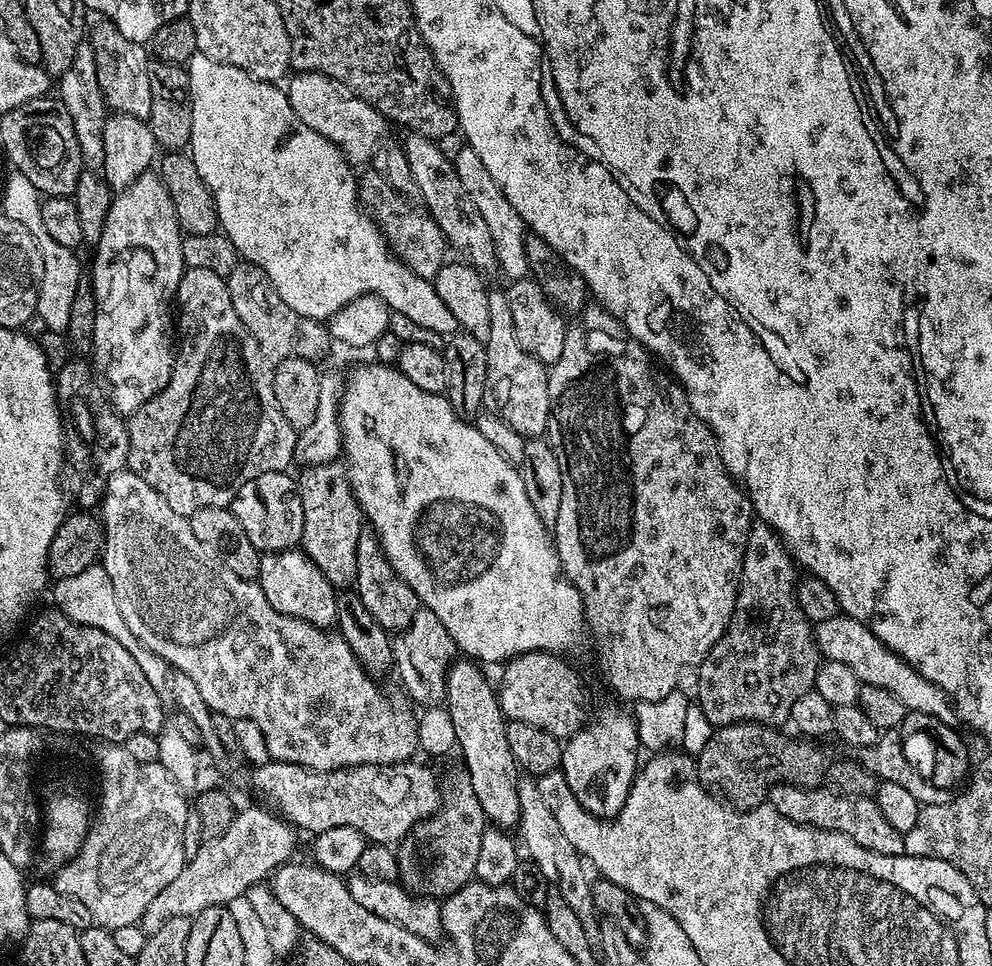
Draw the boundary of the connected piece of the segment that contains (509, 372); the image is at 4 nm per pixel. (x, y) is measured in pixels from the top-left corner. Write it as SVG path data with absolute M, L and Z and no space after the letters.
M489 291L490 338L484 342L486 366L488 367L488 390L491 407L497 416L510 422L518 434L526 438L540 438L548 431L550 418L550 390L548 368L534 358L518 342L514 334L514 321L510 315L510 302L503 291Z

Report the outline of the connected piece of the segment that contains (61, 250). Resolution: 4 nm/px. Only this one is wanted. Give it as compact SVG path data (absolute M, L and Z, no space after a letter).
M12 170L9 171L8 181L4 184L4 208L3 215L10 217L14 222L26 226L38 242L38 250L42 254L42 282L38 290L38 302L36 303L36 316L44 323L43 327L50 332L67 333L70 322L70 306L74 302L74 290L78 290L78 282L82 279L80 272L80 260L77 253L66 246L58 246L54 238L46 231L46 225L42 223L40 202L42 193L26 178L26 174Z

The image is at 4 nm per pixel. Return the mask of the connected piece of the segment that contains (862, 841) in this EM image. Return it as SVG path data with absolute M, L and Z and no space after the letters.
M775 784L768 791L767 803L771 804L774 810L778 810L782 818L790 818L790 822L846 834L850 842L858 842L858 846L866 846L866 850L874 850L874 854L904 855L904 833L894 830L894 826L886 822L882 810L878 810L873 798L843 796L827 786L800 788L796 784Z

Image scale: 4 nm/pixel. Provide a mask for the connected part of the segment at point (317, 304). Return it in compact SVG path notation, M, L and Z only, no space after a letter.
M197 51L189 58L186 67L190 78L190 102L192 103L190 155L194 166L198 166L198 174L202 174L202 182L206 182L206 186L214 198L219 227L224 235L230 238L230 242L234 242L241 257L247 263L258 266L264 271L266 278L270 278L274 290L278 290L282 302L286 302L286 306L290 306L290 310L311 320L327 322L332 316L338 314L340 308L359 296L376 293L385 300L391 311L407 314L413 322L418 322L418 326L427 326L428 329L434 330L446 338L457 331L457 322L450 314L450 310L447 309L446 302L439 298L429 281L418 278L418 274L414 274L402 260L393 256L387 240L380 233L380 227L376 225L375 220L360 203L360 191L356 188L357 169L342 154L342 150L338 146L334 146L334 142L330 142L330 138L322 138L322 134L318 134L318 130L310 130L310 126L306 126L306 122L302 122L302 118L298 118L298 114L294 114L288 101L287 91L279 83L271 80L259 80L246 74L246 70L238 70L238 66L230 66L226 62L214 62L214 58L206 58L206 54Z

